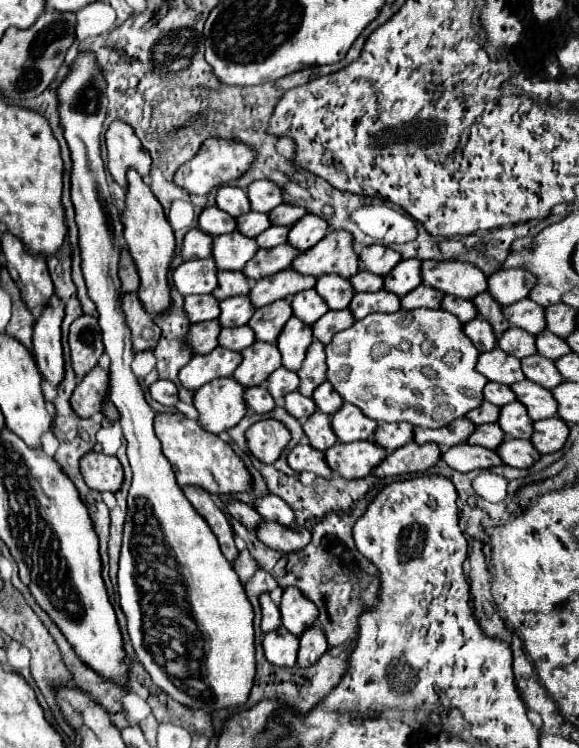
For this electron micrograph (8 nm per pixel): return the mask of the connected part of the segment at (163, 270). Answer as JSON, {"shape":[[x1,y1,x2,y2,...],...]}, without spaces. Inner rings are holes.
{"shape":[[135,169,127,171,125,209,121,211,121,223,125,227,123,237,127,241,127,249,131,255,127,253,127,249,123,249,121,257,119,257,119,281,121,281,119,297,125,293,137,291,139,299,143,301,147,311,151,315,155,315,155,309,165,309,171,303,167,271,169,271,169,263,173,257,173,249,175,249,175,237,173,237,173,229,171,229,169,221,165,219,161,203,155,199,155,195,151,193,151,189,145,185,143,177],[135,267,137,267,139,277,135,275],[137,285,139,285,139,289,137,289]]}

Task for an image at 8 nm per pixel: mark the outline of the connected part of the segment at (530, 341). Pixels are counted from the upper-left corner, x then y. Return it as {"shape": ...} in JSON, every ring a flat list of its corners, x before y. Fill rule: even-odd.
{"shape":[[511,327,501,337,497,337,497,347,517,359,523,359,523,357,535,355,535,337,529,333,523,333,523,329]]}

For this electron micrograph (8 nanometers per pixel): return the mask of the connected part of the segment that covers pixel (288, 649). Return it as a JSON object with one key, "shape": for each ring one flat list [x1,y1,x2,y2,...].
{"shape":[[265,633,263,635,263,649,267,661,279,667,293,667,297,661,297,649,299,649,299,637,291,633]]}

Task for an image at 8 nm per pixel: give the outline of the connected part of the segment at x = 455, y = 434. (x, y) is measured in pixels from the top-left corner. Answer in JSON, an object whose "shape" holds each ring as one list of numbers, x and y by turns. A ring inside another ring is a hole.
{"shape":[[465,417,451,421,451,425,443,429,413,429,413,441,423,445,423,443,437,443,441,451,447,451,449,447,455,447,459,443,465,443,467,437,473,433,471,421]]}

